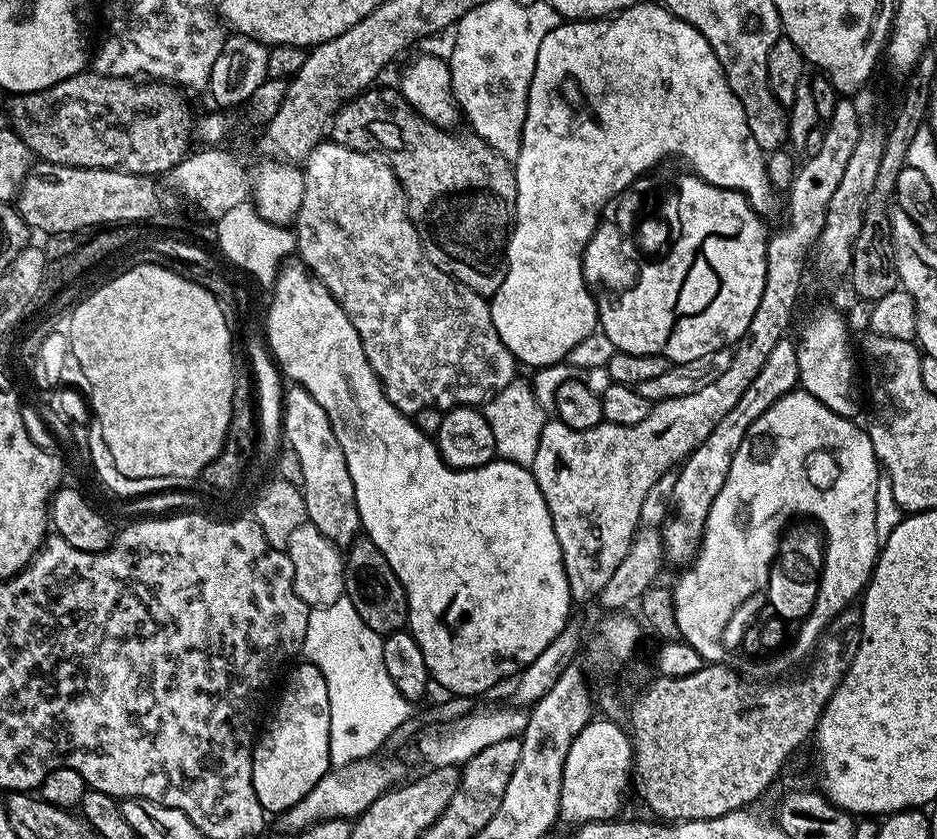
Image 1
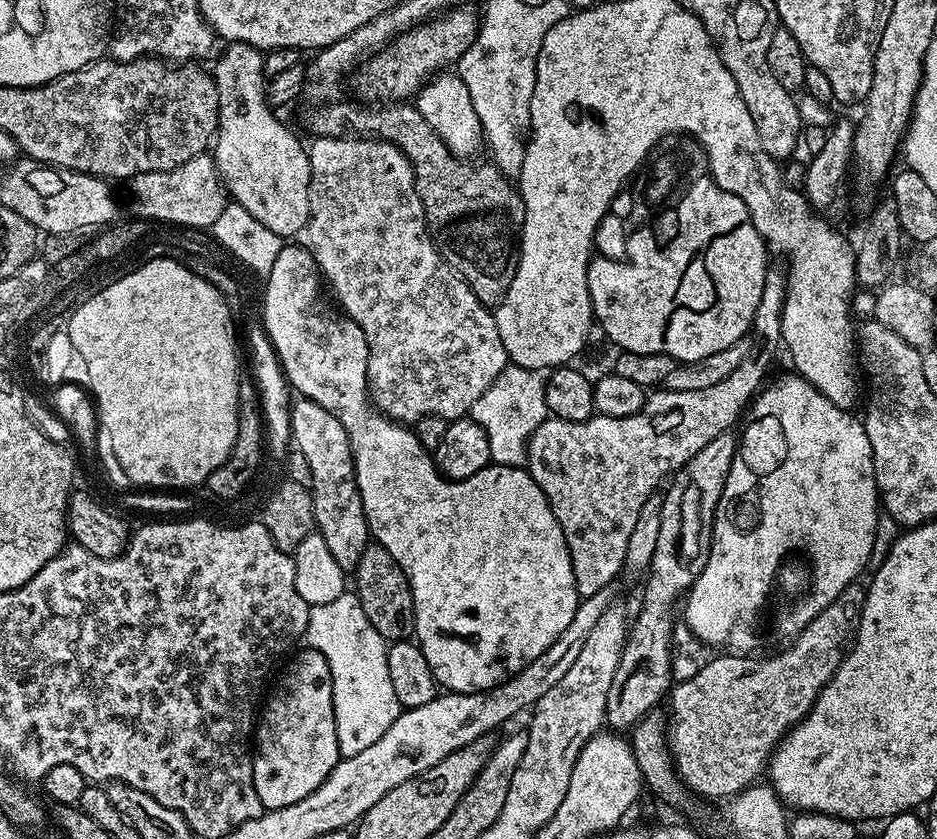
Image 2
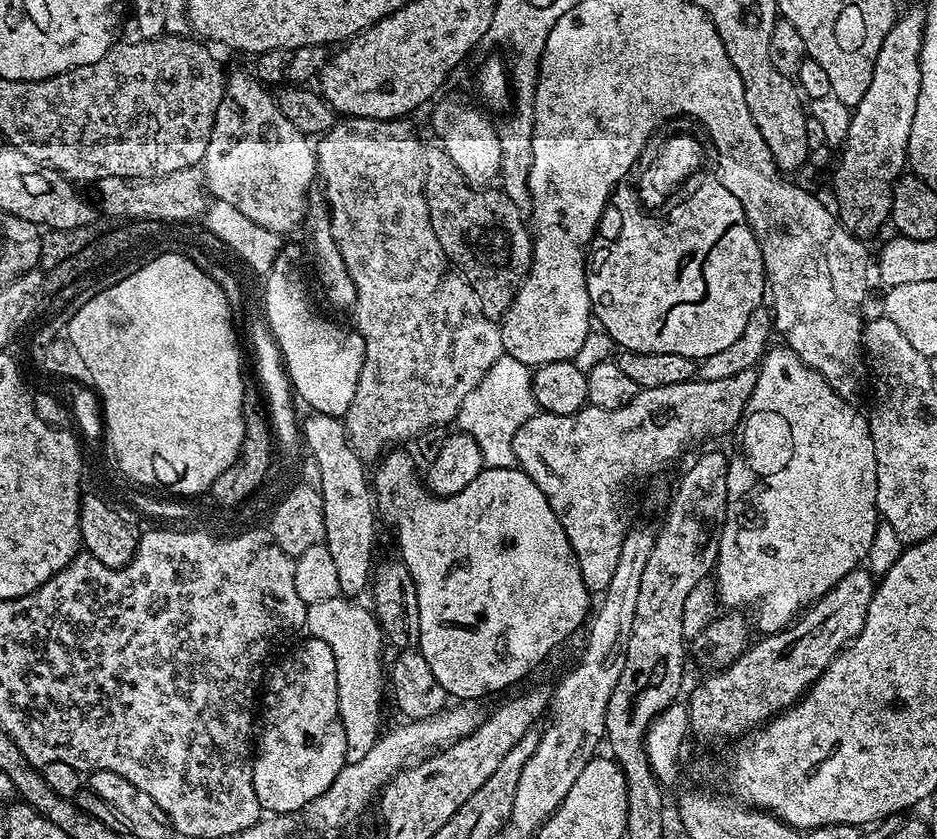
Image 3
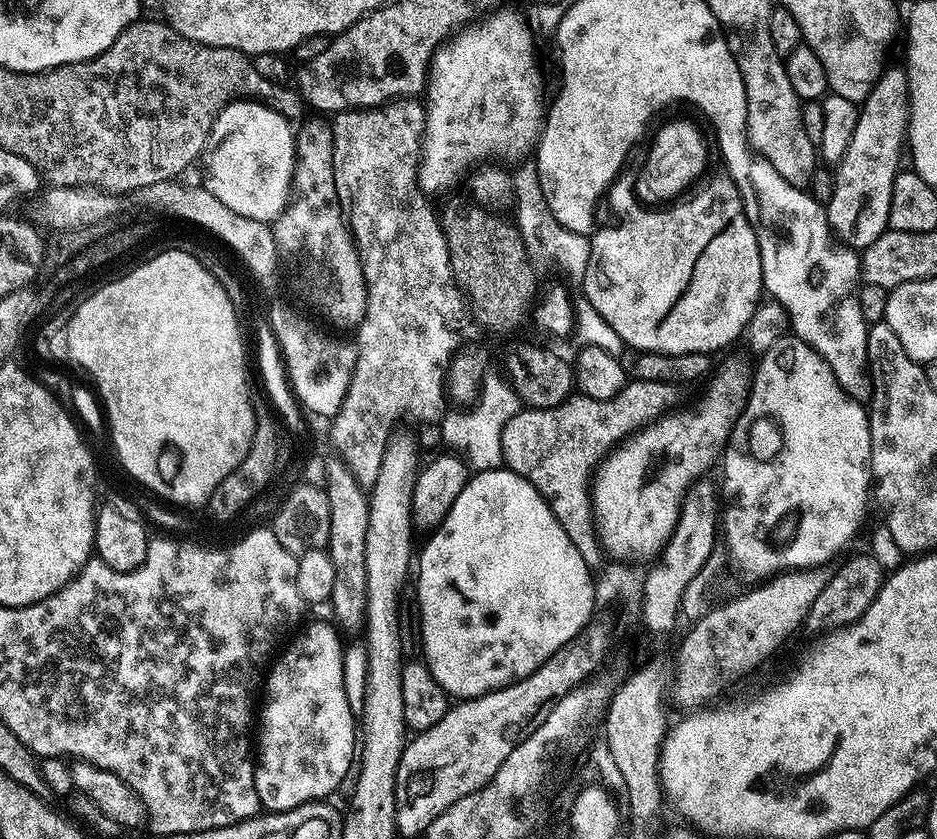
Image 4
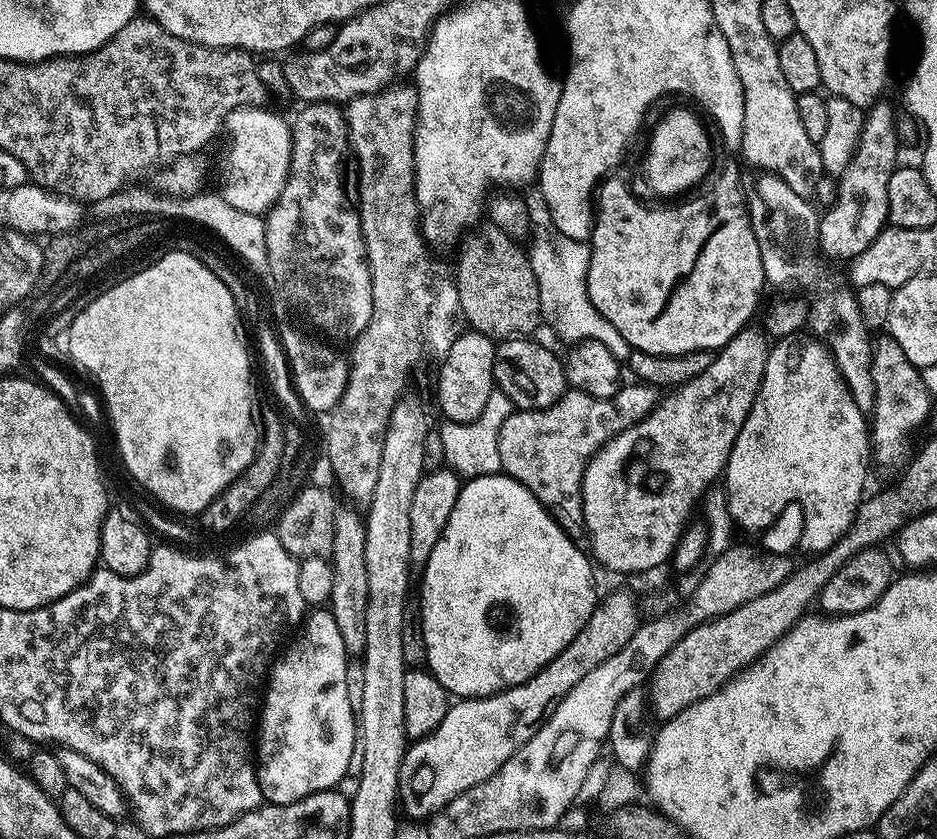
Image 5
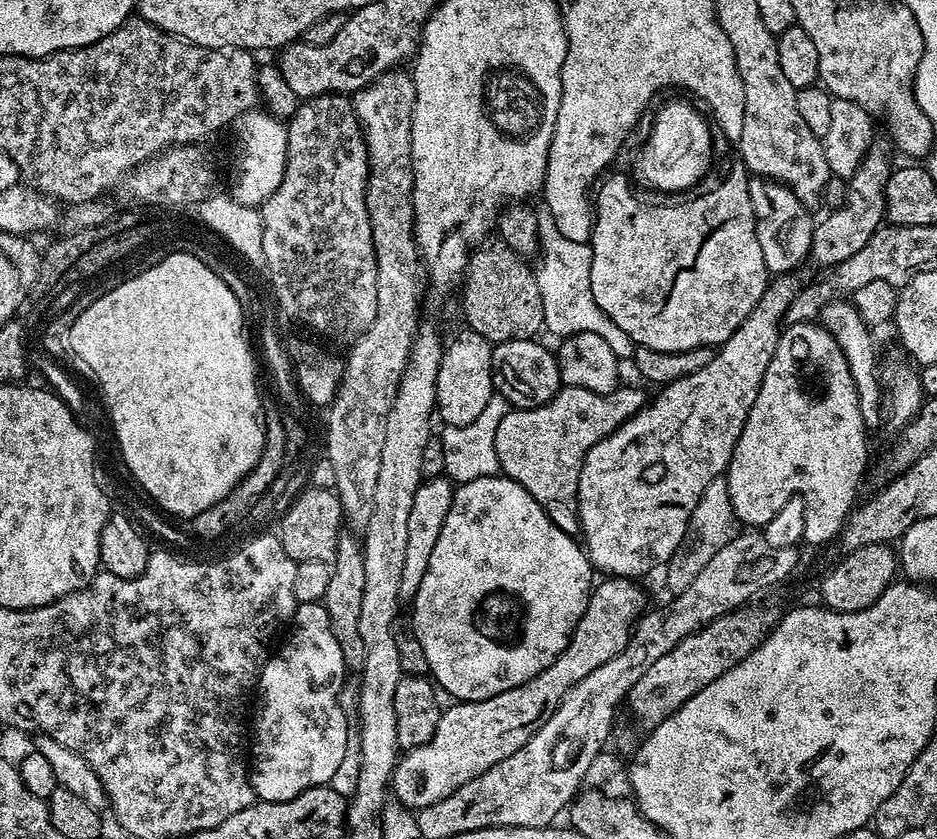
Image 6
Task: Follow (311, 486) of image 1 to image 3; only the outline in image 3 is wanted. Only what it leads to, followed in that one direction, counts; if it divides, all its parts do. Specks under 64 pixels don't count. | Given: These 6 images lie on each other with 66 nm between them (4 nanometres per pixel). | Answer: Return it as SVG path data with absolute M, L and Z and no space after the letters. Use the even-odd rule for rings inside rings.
M321 412L309 415L309 420L303 421L302 437L310 457L318 462L319 472L322 474L322 486L319 488L322 494L322 514L326 522L325 546L330 550L330 558L334 558L334 566L338 573L338 586L341 593L348 598L356 598L360 591L369 587L374 575L374 559L372 551L376 548L376 516L378 520L378 500L374 495L370 476L364 473L365 461L352 448L348 441L348 431L337 417L327 416Z

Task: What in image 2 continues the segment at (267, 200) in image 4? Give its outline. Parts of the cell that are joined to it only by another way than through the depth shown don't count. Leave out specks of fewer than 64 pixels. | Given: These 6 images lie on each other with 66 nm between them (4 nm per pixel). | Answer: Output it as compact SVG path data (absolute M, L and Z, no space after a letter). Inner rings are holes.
M231 41L212 66L219 110L212 157L225 191L251 216L283 240L297 236L309 220L310 164L305 145L282 124L266 97L261 49Z

